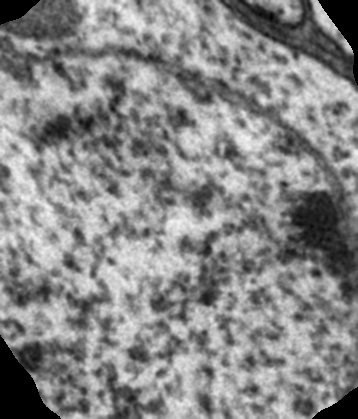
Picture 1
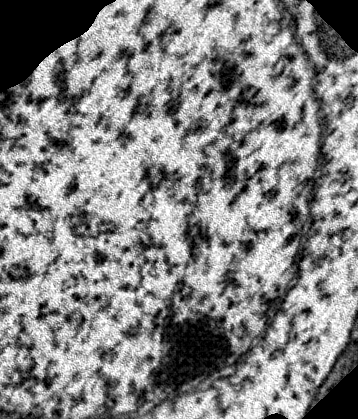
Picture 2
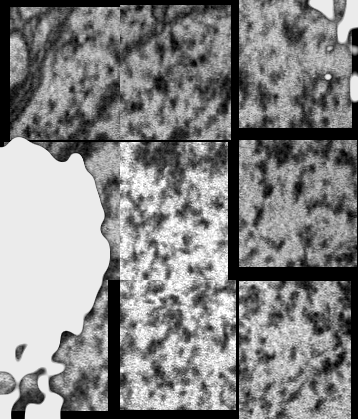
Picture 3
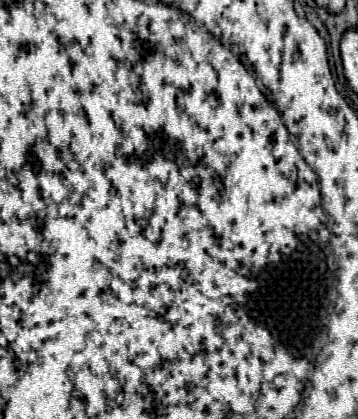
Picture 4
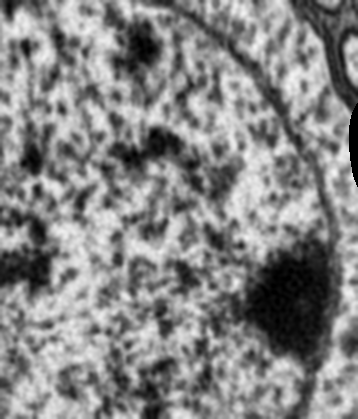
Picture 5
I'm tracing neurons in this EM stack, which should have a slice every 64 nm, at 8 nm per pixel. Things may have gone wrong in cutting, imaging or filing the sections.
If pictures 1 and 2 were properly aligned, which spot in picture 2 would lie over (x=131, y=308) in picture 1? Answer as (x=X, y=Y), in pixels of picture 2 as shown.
(x=72, y=186)

